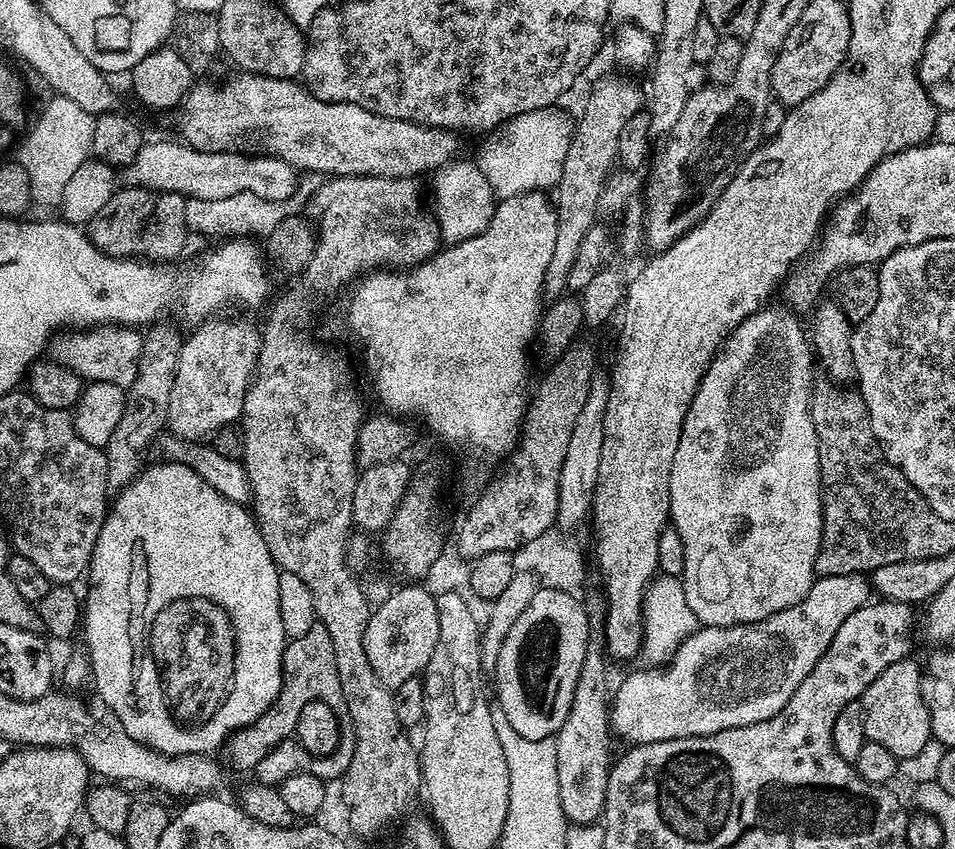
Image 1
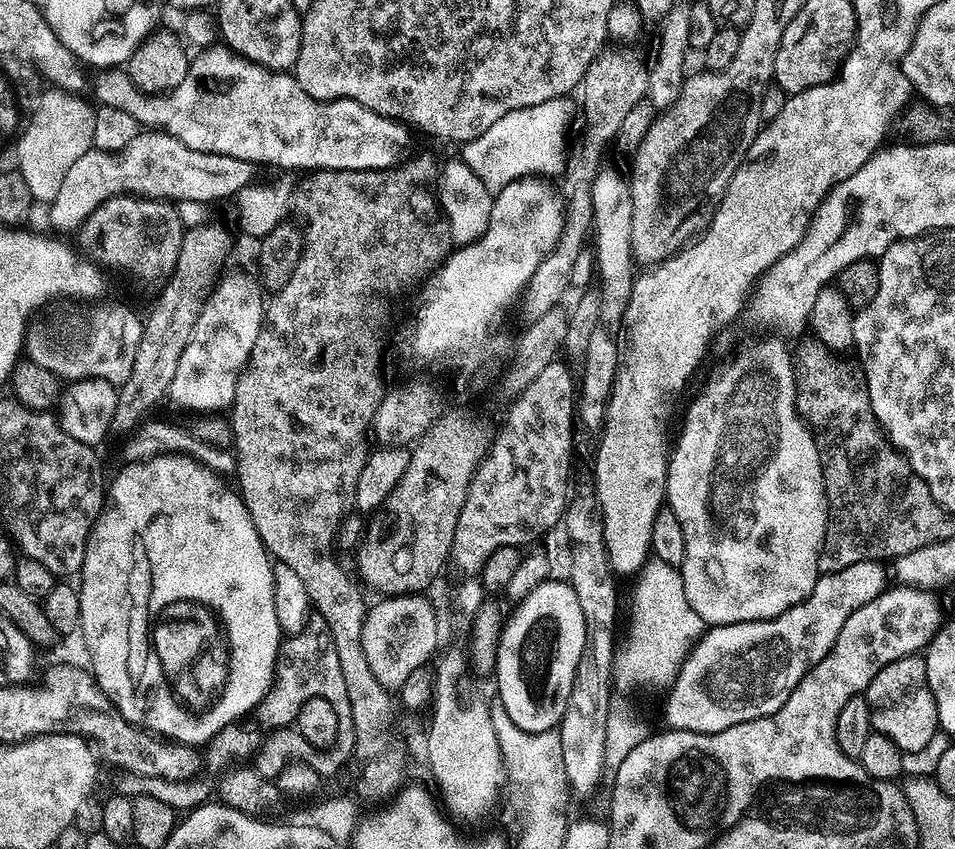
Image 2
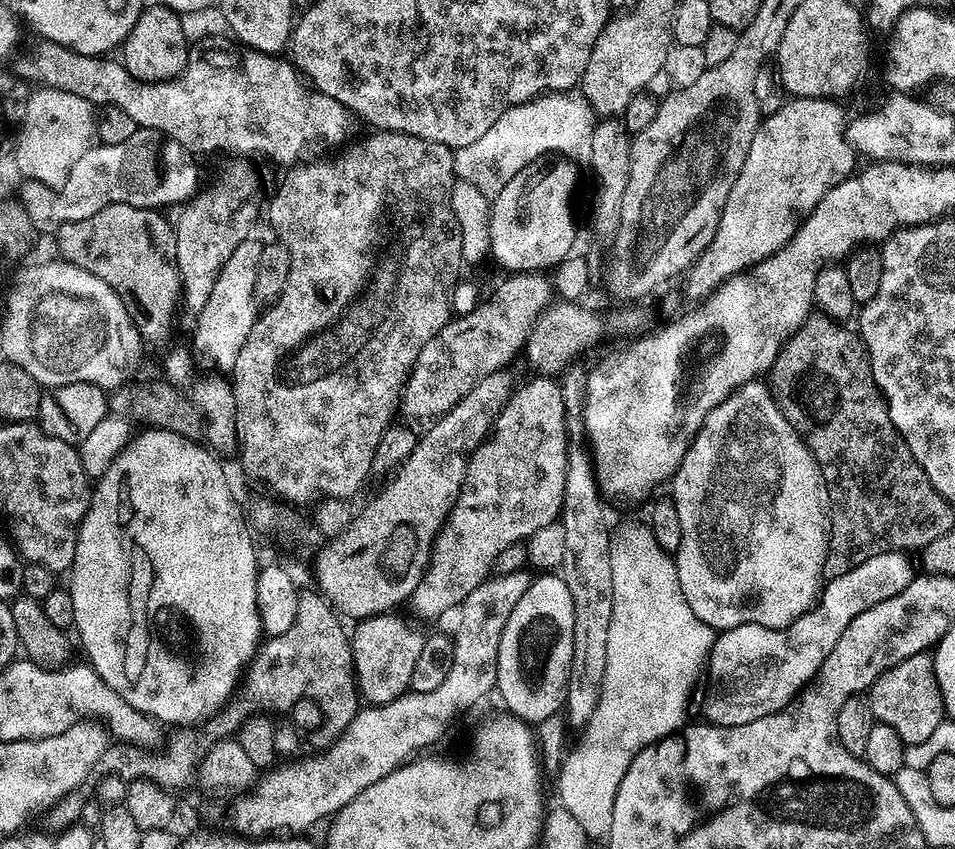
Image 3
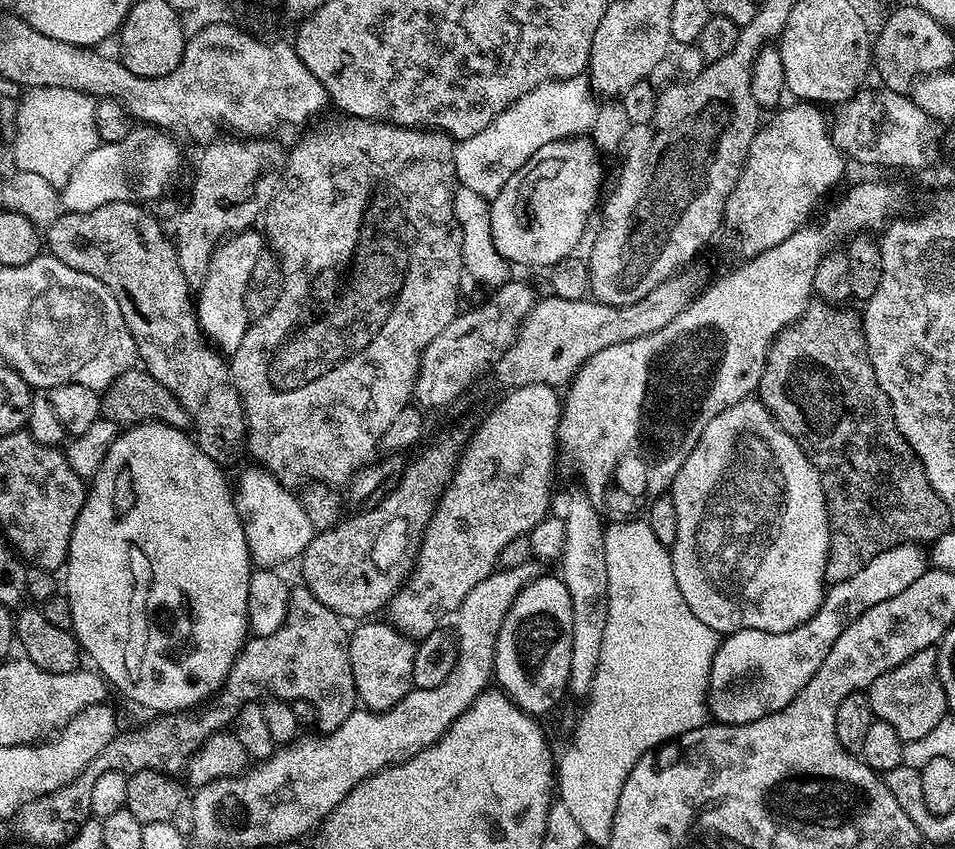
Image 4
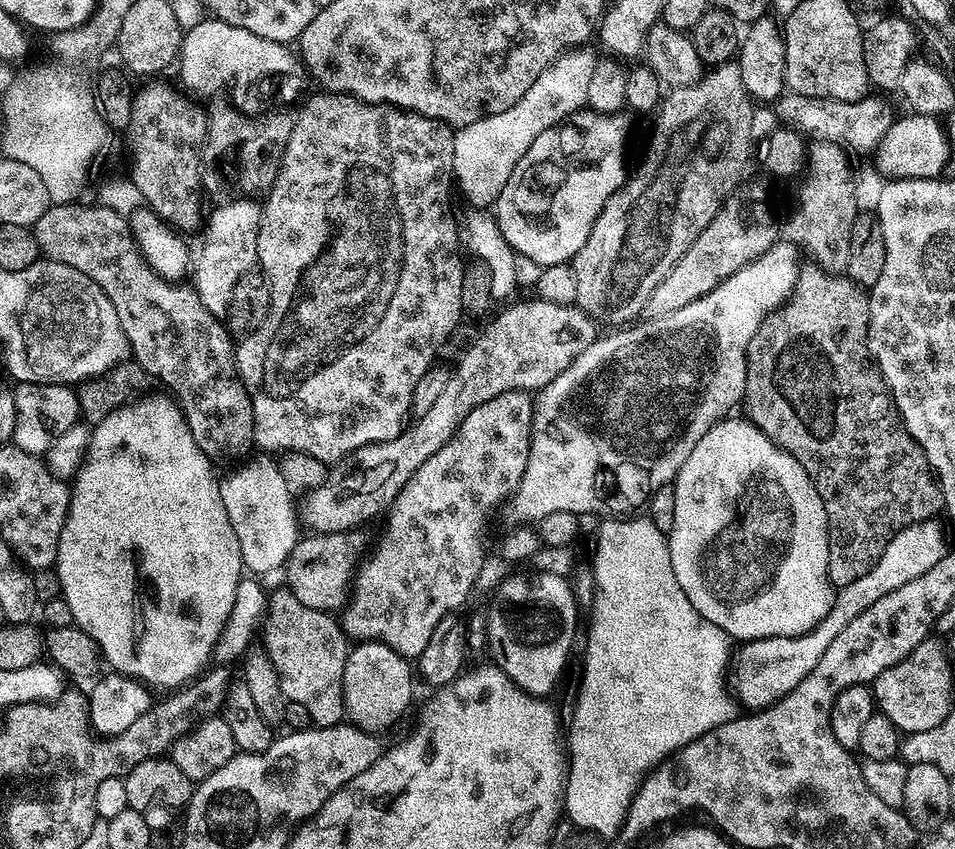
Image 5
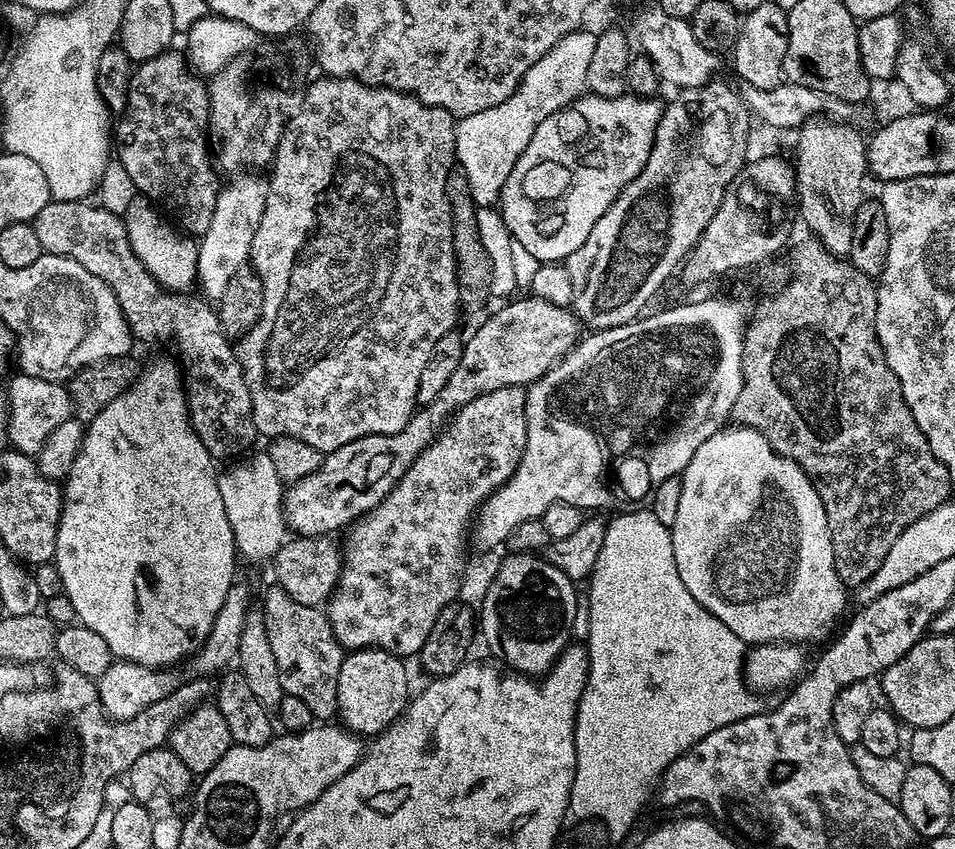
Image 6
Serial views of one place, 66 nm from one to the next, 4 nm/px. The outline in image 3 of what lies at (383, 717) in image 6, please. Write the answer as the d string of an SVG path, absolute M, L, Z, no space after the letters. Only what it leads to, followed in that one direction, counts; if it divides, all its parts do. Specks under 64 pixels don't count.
M400 612L375 614L361 619L355 626L357 627L350 636L353 671L359 693L368 698L367 703L372 706L388 703L409 691L410 677L413 674L415 659L422 650L425 631L421 631L414 621L400 615Z

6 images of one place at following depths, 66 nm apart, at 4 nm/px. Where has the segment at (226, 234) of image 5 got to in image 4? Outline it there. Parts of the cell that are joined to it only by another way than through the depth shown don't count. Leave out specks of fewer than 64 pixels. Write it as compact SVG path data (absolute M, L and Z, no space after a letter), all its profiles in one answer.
M247 230L228 237L212 256L204 284L198 290L194 300L196 319L200 322L200 331L221 353L231 354L242 346L250 317L246 310L246 286L254 270L254 262L266 251L266 240L259 231Z

